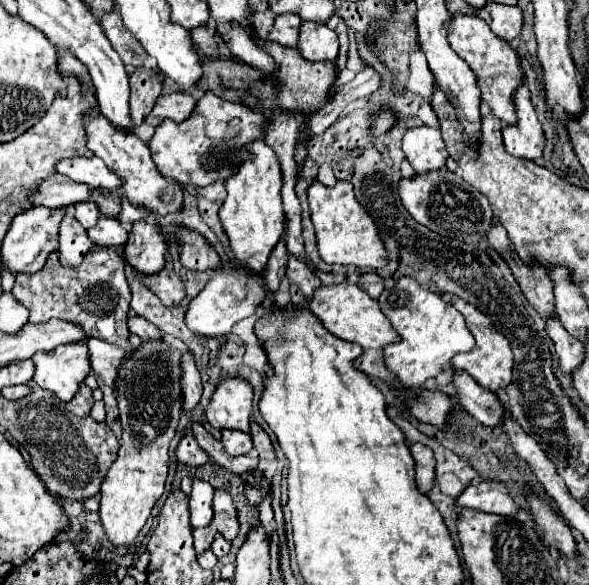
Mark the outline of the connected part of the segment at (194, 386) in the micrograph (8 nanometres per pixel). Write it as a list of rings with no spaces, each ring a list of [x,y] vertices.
[[[186,350],[180,360],[180,386],[184,392],[184,410],[190,412],[196,408],[200,396],[202,396],[202,382],[200,374],[196,370],[196,364],[192,362],[192,350]]]

